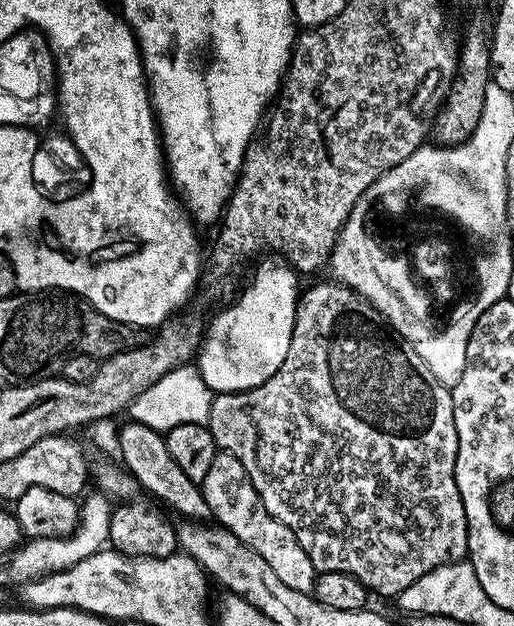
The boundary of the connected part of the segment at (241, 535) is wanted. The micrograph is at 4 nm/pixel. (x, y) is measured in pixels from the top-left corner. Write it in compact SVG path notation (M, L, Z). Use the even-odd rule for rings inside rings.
M223 450L217 451L214 463L210 466L210 474L206 474L202 487L212 516L223 527L234 533L243 544L262 554L262 558L266 558L266 563L272 567L274 574L278 574L281 582L286 582L286 586L311 593L318 573L314 562L310 562L310 554L306 554L306 550L298 546L298 538L294 538L289 528L282 526L282 522L278 522L266 510L242 462L238 462L234 454Z

